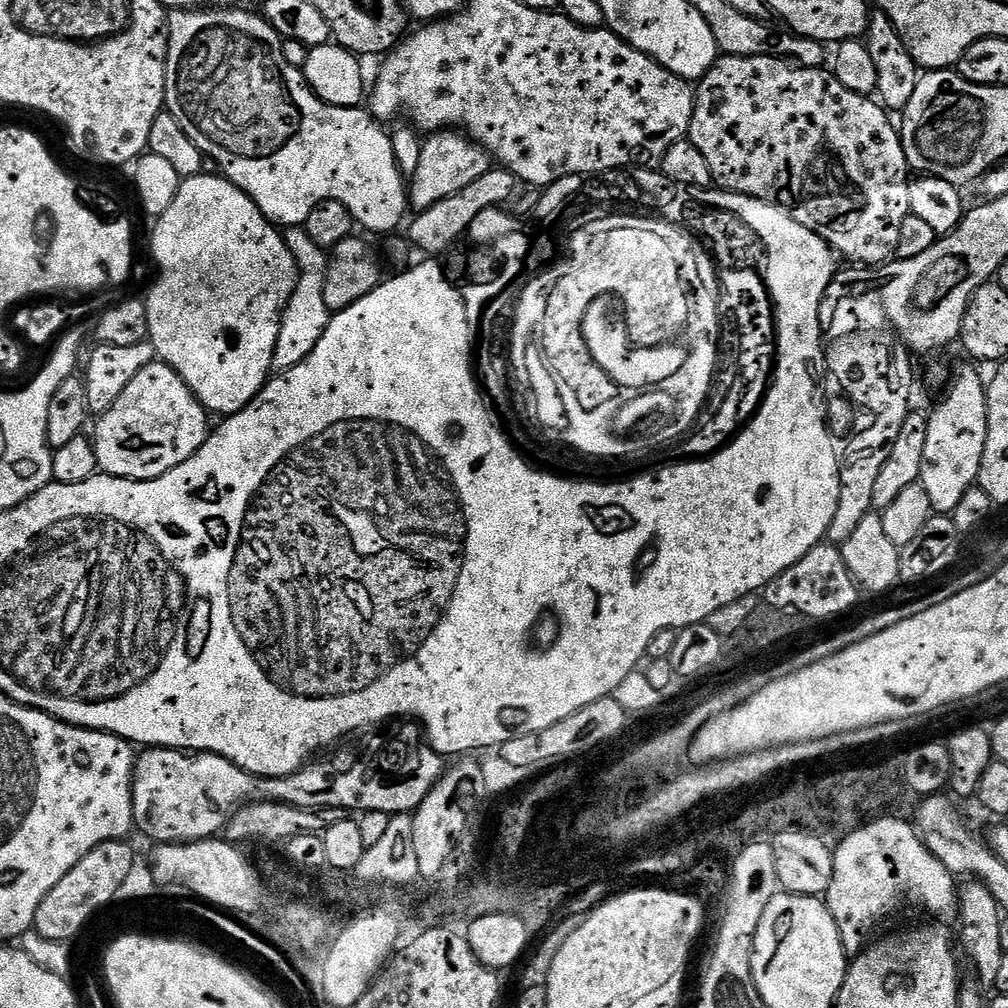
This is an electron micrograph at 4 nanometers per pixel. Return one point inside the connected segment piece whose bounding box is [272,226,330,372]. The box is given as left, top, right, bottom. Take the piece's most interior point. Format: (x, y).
(306, 315)

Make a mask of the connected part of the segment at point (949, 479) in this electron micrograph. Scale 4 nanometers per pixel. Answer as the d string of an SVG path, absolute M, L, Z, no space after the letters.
M960 368L956 377L947 385L948 393L940 400L940 405L933 412L927 413L926 447L922 454L922 470L920 485L930 497L933 513L950 514L958 502L962 502L966 490L977 487L982 466L982 454L986 450L986 434L988 433L988 394L985 377L980 377L972 368Z

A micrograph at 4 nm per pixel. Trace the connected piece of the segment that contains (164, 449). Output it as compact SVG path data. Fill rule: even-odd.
M154 362L150 366L146 366L146 370L141 370L141 372L131 380L130 386L126 386L126 390L122 390L122 394L118 394L118 402L114 402L114 406L110 406L110 410L106 410L103 416L95 421L96 436L94 435L94 443L96 445L96 462L99 471L110 476L121 476L124 480L156 480L162 474L174 470L174 466L186 462L186 458L190 458L206 443L210 435L208 419L210 419L209 413L200 405L200 401L196 399L195 394L188 389L184 379L182 379L170 365L163 362Z

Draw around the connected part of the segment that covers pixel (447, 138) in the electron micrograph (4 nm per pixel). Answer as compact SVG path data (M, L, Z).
M456 130L431 133L422 143L422 155L418 161L418 170L410 177L408 184L408 203L413 213L430 210L442 198L450 198L450 194L458 194L458 190L466 190L470 182L482 178L494 161L479 144Z

